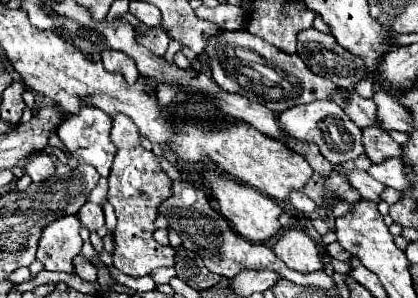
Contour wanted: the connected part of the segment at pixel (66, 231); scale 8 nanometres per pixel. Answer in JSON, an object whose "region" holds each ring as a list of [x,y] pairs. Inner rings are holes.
{"region":[[[61,216],[43,228],[39,248],[37,248],[37,258],[45,264],[45,270],[73,274],[71,260],[73,260],[73,256],[77,256],[81,252],[81,246],[83,246],[83,240],[79,236],[79,220],[75,216]]]}

